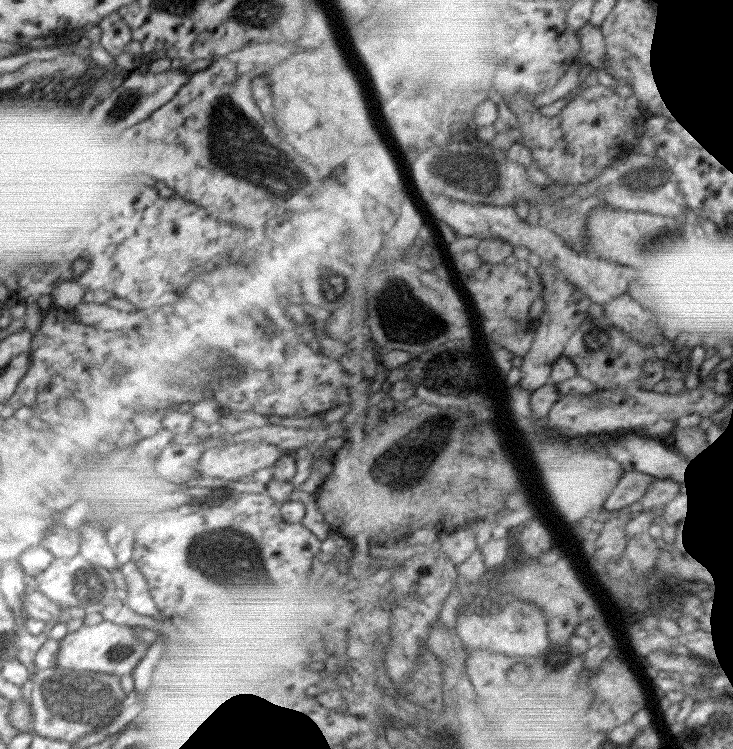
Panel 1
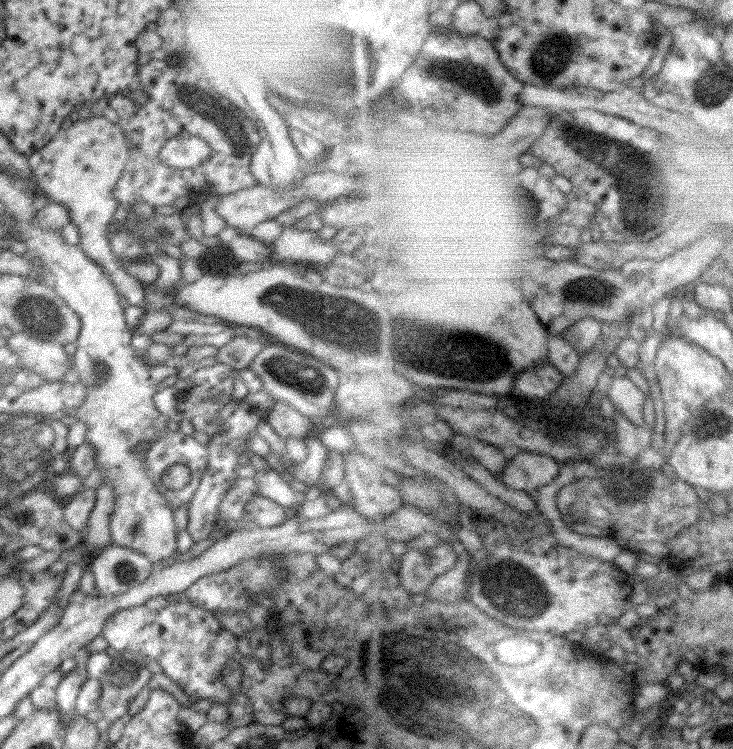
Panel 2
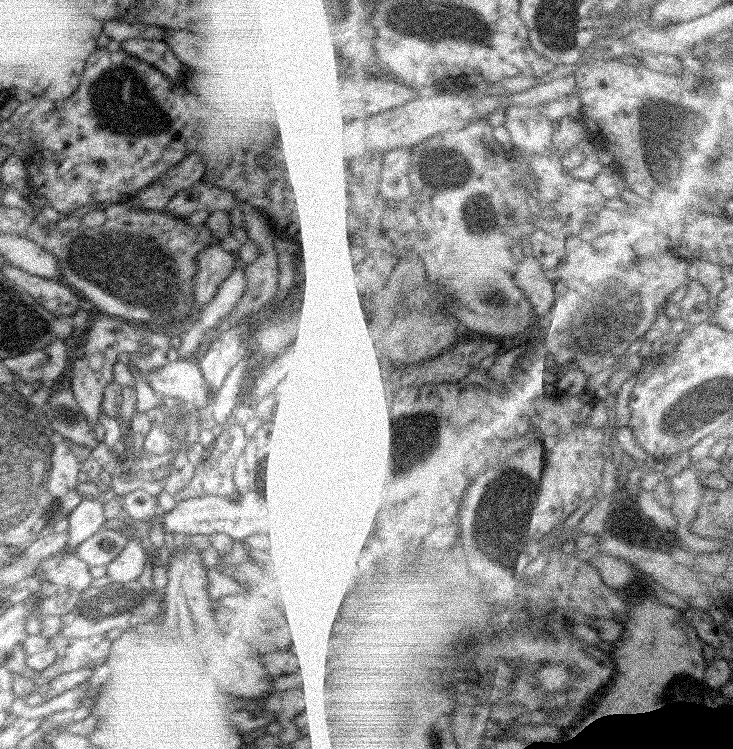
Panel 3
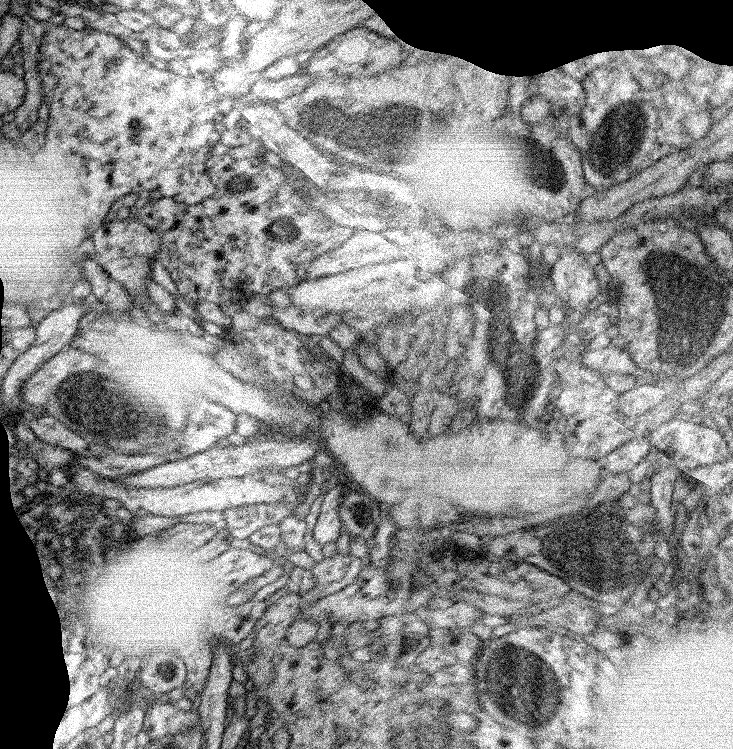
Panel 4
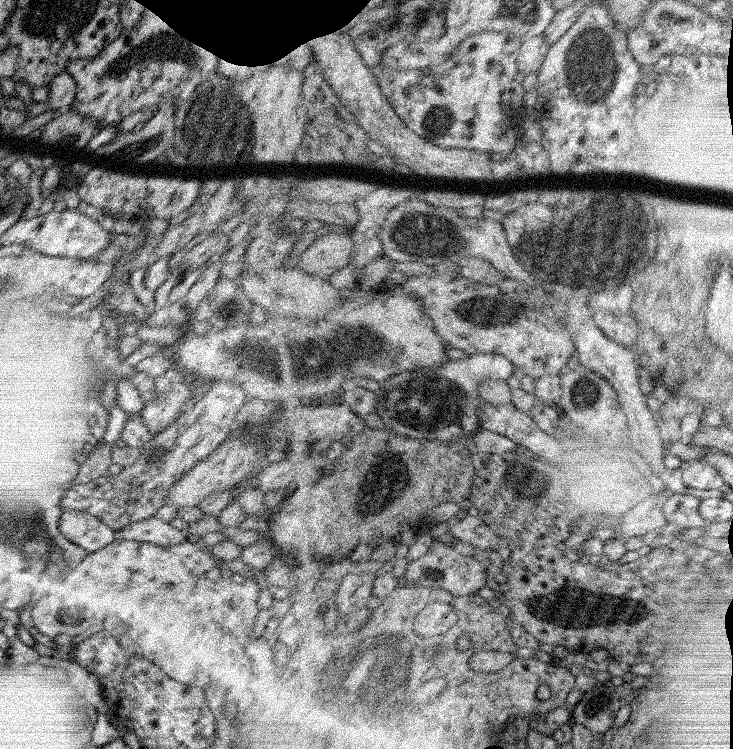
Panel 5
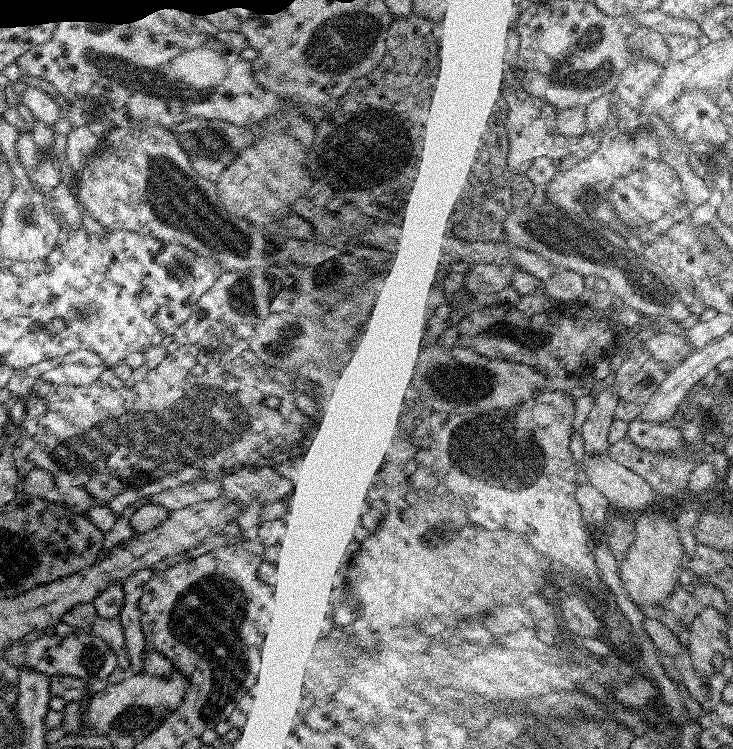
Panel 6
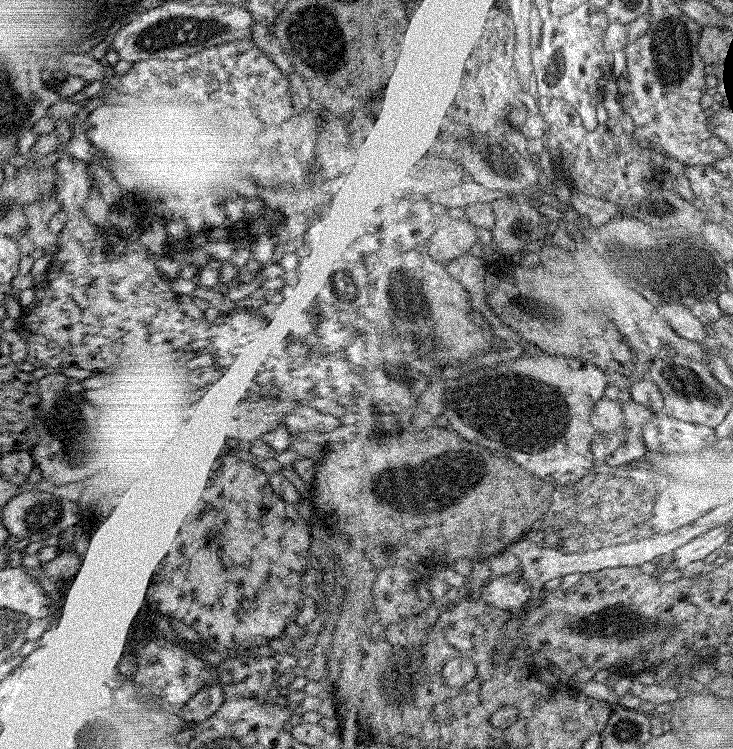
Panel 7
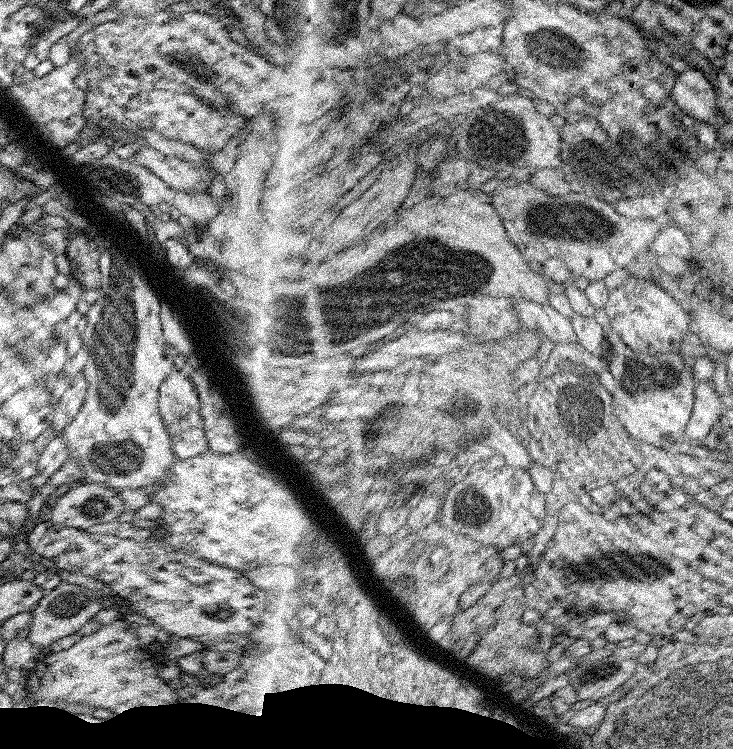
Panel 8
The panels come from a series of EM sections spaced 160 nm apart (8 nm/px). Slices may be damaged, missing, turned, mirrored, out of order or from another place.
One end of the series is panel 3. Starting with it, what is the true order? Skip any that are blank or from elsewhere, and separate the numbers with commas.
3, 4, 2, 8, 5, 7, 1, 6

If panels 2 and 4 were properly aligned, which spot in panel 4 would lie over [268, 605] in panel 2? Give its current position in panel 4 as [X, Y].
[281, 702]

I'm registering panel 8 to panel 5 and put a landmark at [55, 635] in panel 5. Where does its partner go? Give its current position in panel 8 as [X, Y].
[64, 533]

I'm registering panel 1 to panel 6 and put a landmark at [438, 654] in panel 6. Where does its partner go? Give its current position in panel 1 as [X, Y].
[405, 580]

